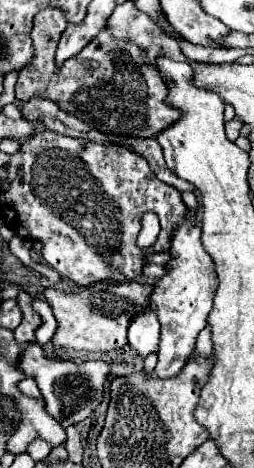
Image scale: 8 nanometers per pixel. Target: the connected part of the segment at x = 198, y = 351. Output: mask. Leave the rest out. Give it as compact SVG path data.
M205 327L197 337L197 345L195 345L193 357L209 357L211 349L213 349L213 343L211 343L211 337L209 337L209 327Z

